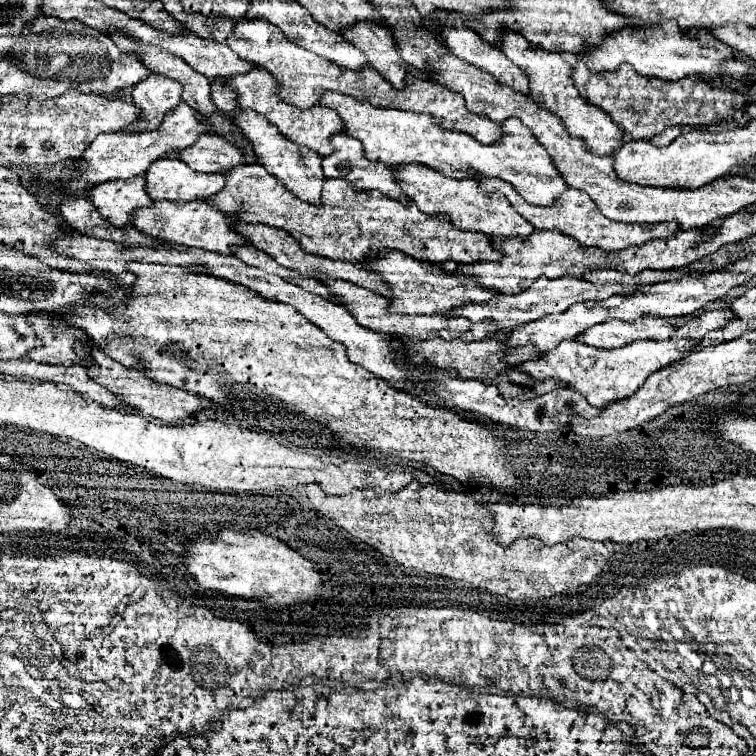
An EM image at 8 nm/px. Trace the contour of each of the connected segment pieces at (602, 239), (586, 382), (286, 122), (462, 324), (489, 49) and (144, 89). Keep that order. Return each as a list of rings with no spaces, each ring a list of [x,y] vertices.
[[[475,177],[475,179],[485,189],[485,193],[503,193],[509,199],[509,203],[515,207],[515,211],[519,215],[523,215],[533,227],[543,229],[543,231],[565,233],[565,235],[577,239],[583,247],[601,247],[605,251],[621,251],[621,249],[627,249],[631,245],[643,245],[643,243],[653,241],[653,239],[667,239],[679,229],[679,225],[675,221],[649,225],[649,223],[623,223],[623,221],[607,219],[597,209],[595,201],[589,195],[573,188],[569,188],[565,193],[562,193],[561,197],[552,206],[537,207],[537,205],[529,205],[507,181],[499,181],[499,179],[493,179],[493,177]]]
[[[731,309],[705,311],[703,317],[693,317],[691,321],[687,321],[687,325],[679,327],[669,341],[633,341],[619,349],[597,349],[577,341],[563,341],[551,353],[545,353],[539,359],[531,359],[513,367],[517,367],[521,373],[527,373],[533,379],[541,379],[541,381],[555,379],[555,381],[567,383],[565,389],[581,393],[589,405],[599,407],[599,405],[607,405],[609,401],[617,401],[633,395],[651,373],[659,371],[661,367],[667,367],[669,363],[679,361],[683,353],[699,345],[699,341],[707,331],[725,327],[731,317],[733,317]]]
[[[255,67],[249,73],[243,73],[241,77],[229,77],[229,79],[223,81],[223,85],[237,95],[237,109],[251,109],[251,111],[257,111],[257,113],[265,115],[269,119],[269,123],[279,129],[281,135],[289,137],[289,141],[293,141],[297,145],[305,145],[305,147],[317,151],[321,157],[325,157],[333,151],[333,147],[329,143],[329,137],[343,129],[343,121],[339,119],[339,115],[333,109],[315,105],[311,109],[301,111],[295,105],[283,103],[275,95],[275,91],[277,91],[275,79],[261,67]]]
[[[317,277],[321,283],[325,283],[347,307],[347,311],[357,319],[359,325],[373,329],[377,333],[387,333],[387,335],[407,335],[407,337],[415,337],[415,339],[435,339],[435,337],[443,337],[443,339],[463,339],[463,341],[483,341],[489,339],[493,335],[497,335],[497,323],[495,321],[479,321],[479,323],[471,323],[465,317],[445,317],[445,315],[401,315],[401,313],[393,313],[389,309],[389,303],[385,301],[385,297],[371,293],[369,289],[357,287],[349,281],[341,281],[341,279],[333,279],[333,277]]]
[[[435,11],[437,21],[441,21],[441,37],[445,39],[445,45],[451,49],[451,53],[455,57],[461,57],[463,61],[469,61],[469,65],[477,65],[479,69],[485,69],[487,73],[491,73],[499,83],[509,85],[511,89],[519,91],[519,93],[529,93],[529,85],[527,85],[527,77],[525,73],[513,65],[503,53],[501,49],[493,49],[493,45],[489,45],[485,39],[481,39],[479,33],[473,33],[473,29],[469,29],[465,25],[465,15],[461,13],[453,13],[453,11]]]
[[[149,75],[147,79],[139,81],[133,87],[131,99],[133,105],[137,105],[141,109],[141,117],[135,121],[135,125],[129,125],[129,129],[125,129],[125,133],[141,133],[141,131],[149,131],[149,129],[157,129],[157,125],[161,125],[163,117],[167,111],[175,109],[181,101],[181,83],[169,79],[169,77],[161,77],[161,75]]]

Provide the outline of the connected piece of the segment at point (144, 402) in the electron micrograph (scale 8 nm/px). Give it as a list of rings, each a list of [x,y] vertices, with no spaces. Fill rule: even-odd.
[[[91,347],[91,357],[93,357],[93,365],[87,365],[89,377],[93,377],[99,385],[107,387],[109,391],[123,395],[125,401],[127,401],[127,405],[141,409],[145,415],[157,417],[157,419],[161,419],[161,421],[165,421],[165,423],[175,423],[175,421],[179,421],[179,419],[195,417],[195,415],[201,413],[203,409],[209,409],[209,407],[211,407],[211,401],[209,401],[207,397],[199,397],[199,395],[193,395],[193,393],[187,393],[187,391],[177,391],[175,387],[157,383],[155,379],[145,377],[141,371],[129,369],[129,367],[125,367],[125,365],[113,361],[111,357],[107,357],[107,355],[105,355],[101,349],[97,349],[97,347]]]

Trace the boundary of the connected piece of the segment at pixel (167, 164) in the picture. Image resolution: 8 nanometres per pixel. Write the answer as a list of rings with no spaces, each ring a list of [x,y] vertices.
[[[177,157],[157,159],[145,173],[147,193],[153,201],[191,201],[199,197],[211,197],[219,193],[225,185],[225,171],[217,173],[197,173],[189,169]]]

